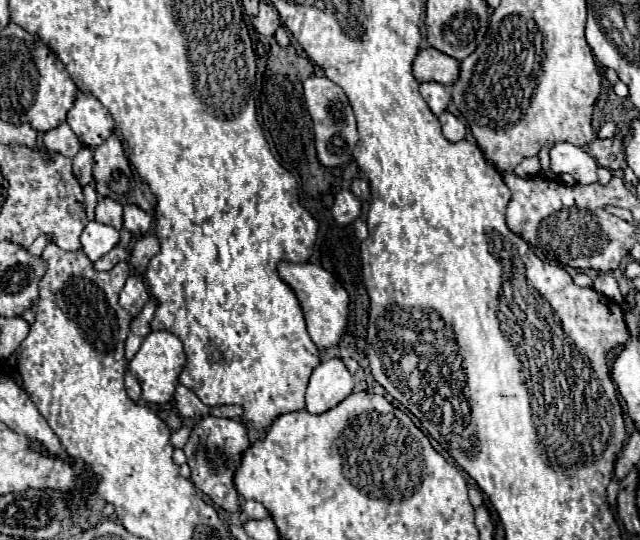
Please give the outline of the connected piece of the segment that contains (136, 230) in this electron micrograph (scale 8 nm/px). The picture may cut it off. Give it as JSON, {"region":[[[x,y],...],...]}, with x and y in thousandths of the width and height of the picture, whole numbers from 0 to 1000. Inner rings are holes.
{"region":[[[198,380],[192,394],[192,420],[202,424],[208,435],[227,435],[236,420],[236,402],[217,387],[214,380]]]}

